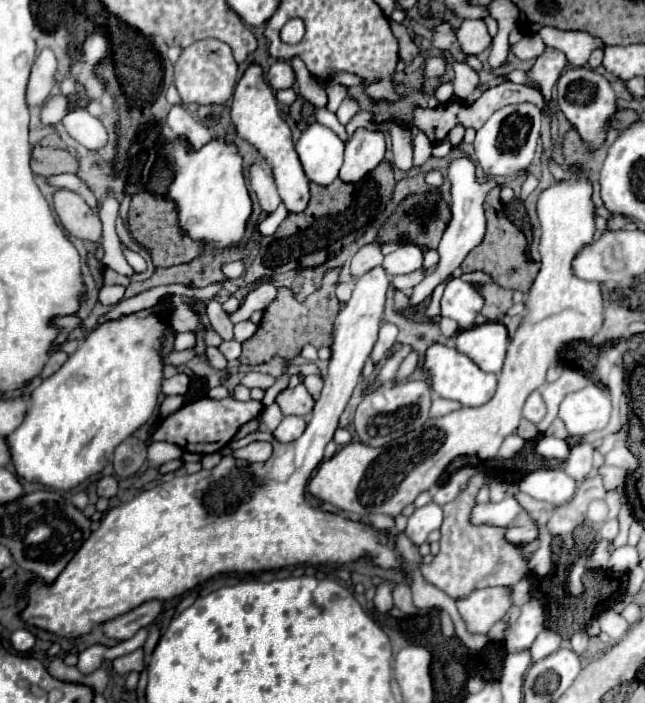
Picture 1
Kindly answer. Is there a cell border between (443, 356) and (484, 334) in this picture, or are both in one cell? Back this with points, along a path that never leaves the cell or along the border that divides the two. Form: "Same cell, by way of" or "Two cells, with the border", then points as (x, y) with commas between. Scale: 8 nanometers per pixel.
Two cells, with the border (454, 344), (461, 353), (468, 355), (483, 371), (485, 371), (485, 373), (494, 373), (496, 376), (498, 376)

